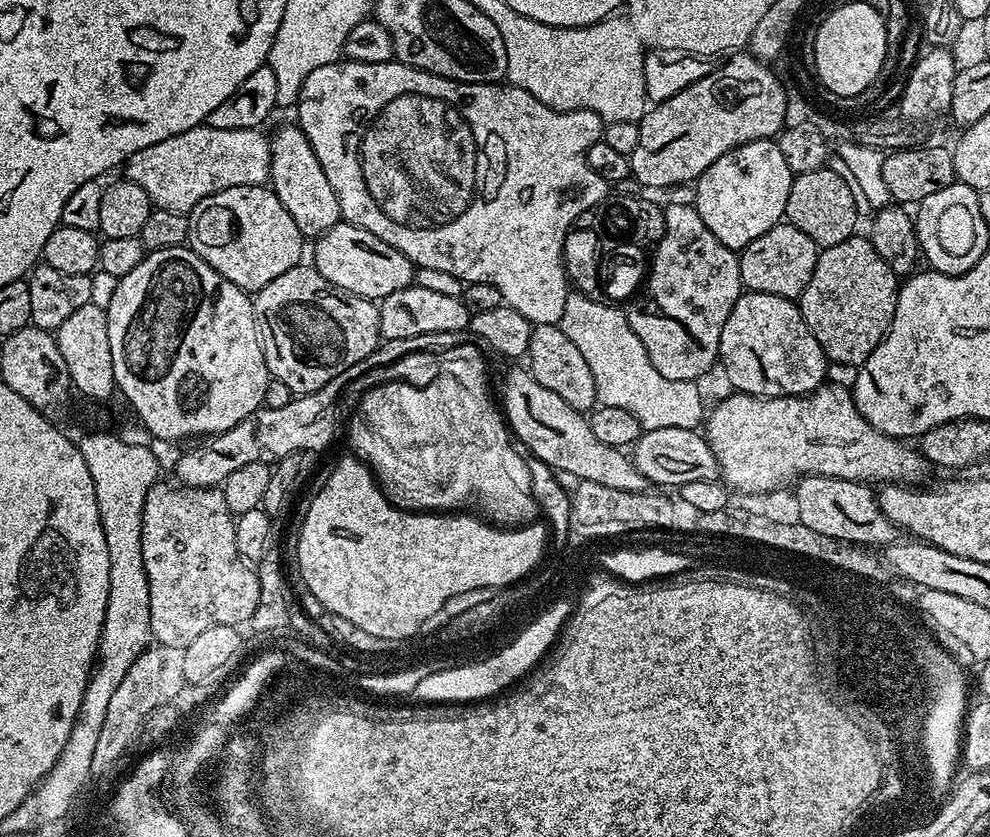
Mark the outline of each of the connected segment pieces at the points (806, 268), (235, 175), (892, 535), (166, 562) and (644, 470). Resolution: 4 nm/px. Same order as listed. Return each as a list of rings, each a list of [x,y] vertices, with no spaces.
[[[781,222],[766,234],[754,238],[745,248],[739,249],[740,283],[747,291],[762,294],[778,294],[787,300],[796,300],[806,290],[810,278],[814,278],[814,266],[818,249],[816,244],[802,234],[793,224]]]
[[[201,126],[191,128],[182,134],[174,134],[154,146],[146,146],[146,150],[138,150],[126,161],[127,179],[138,182],[146,194],[150,194],[153,205],[171,212],[191,213],[202,198],[210,194],[218,194],[218,190],[230,190],[230,186],[258,186],[267,185],[272,175],[269,137],[263,136],[260,128],[250,130],[218,130]]]
[[[801,476],[794,485],[794,491],[795,519],[810,526],[810,530],[818,530],[818,534],[826,534],[857,546],[887,546],[898,539],[896,524],[886,518],[873,489],[861,481],[829,476]]]
[[[164,483],[153,484],[146,494],[142,510],[142,562],[146,562],[146,578],[150,582],[152,639],[165,649],[183,650],[210,626],[240,626],[251,618],[259,604],[259,578],[257,569],[238,554],[238,542],[234,542],[236,516],[226,506],[223,491],[219,487],[171,488]]]
[[[662,426],[662,430],[641,431],[634,445],[634,461],[636,469],[652,486],[660,486],[656,484],[679,486],[699,480],[716,480],[718,476],[716,459],[707,439],[694,428]]]

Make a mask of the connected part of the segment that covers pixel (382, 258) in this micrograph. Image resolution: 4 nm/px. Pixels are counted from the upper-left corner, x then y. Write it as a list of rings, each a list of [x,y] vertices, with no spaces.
[[[341,222],[319,237],[315,244],[314,266],[318,274],[322,274],[326,282],[343,292],[379,302],[398,290],[413,287],[414,266],[408,261],[406,254],[394,250],[394,246],[386,246],[386,242],[382,242],[382,238],[374,238],[370,230]]]

